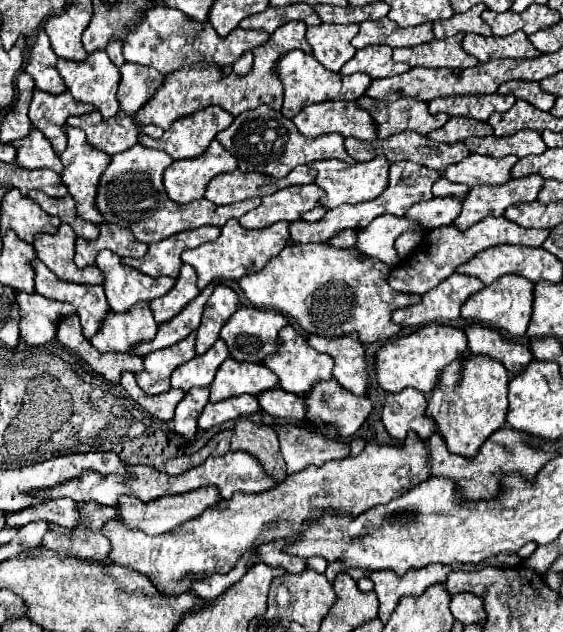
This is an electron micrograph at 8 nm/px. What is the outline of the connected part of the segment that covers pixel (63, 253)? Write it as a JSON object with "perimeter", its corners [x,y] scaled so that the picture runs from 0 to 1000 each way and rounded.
{"perimeter":[[[107,356],[99,369],[71,369],[60,375],[60,397],[78,419],[107,441],[135,449],[179,451],[185,438],[171,419],[140,426],[131,419],[135,369],[124,356]]]}

